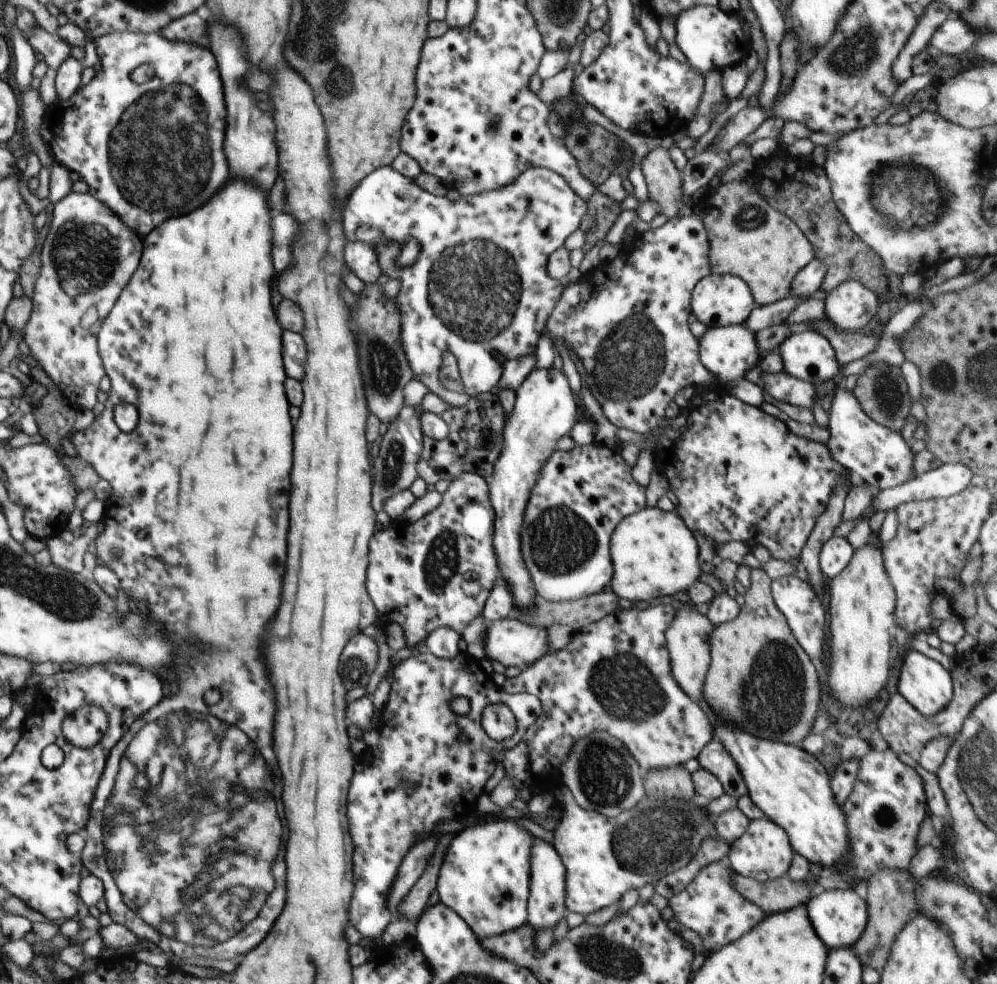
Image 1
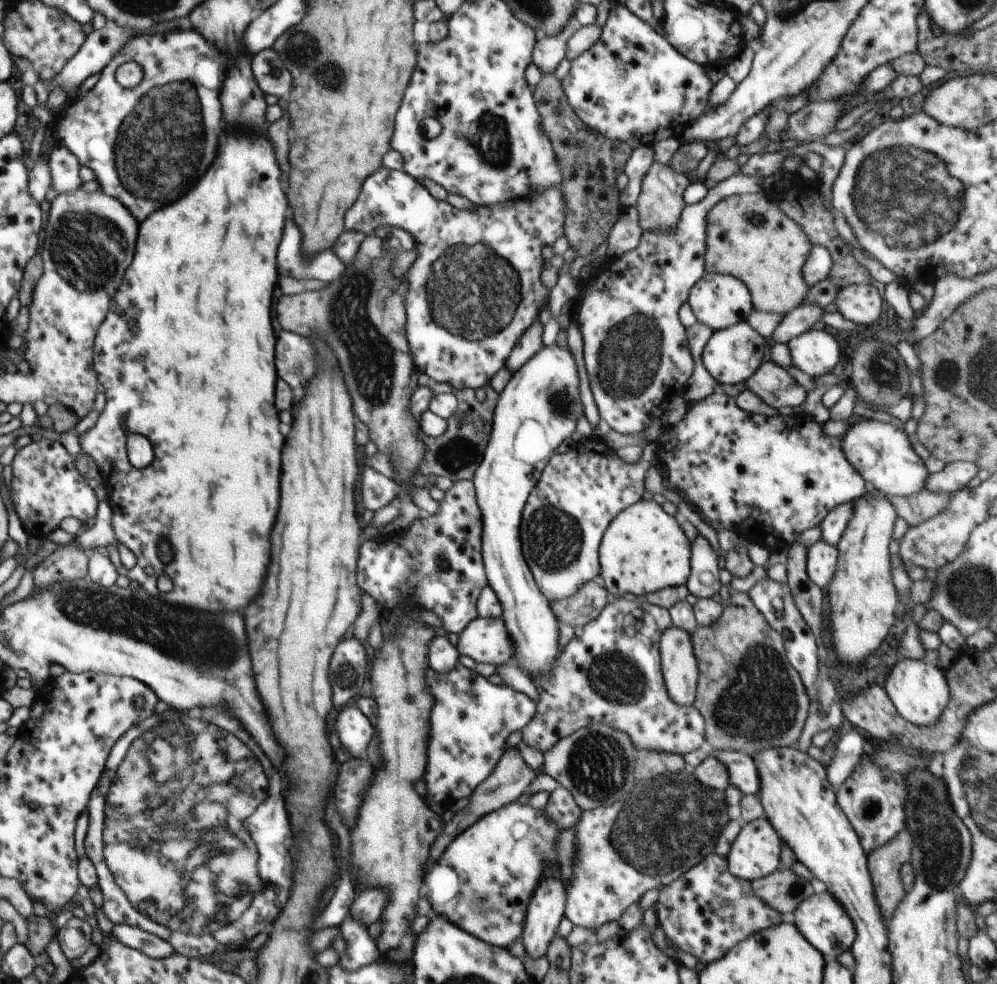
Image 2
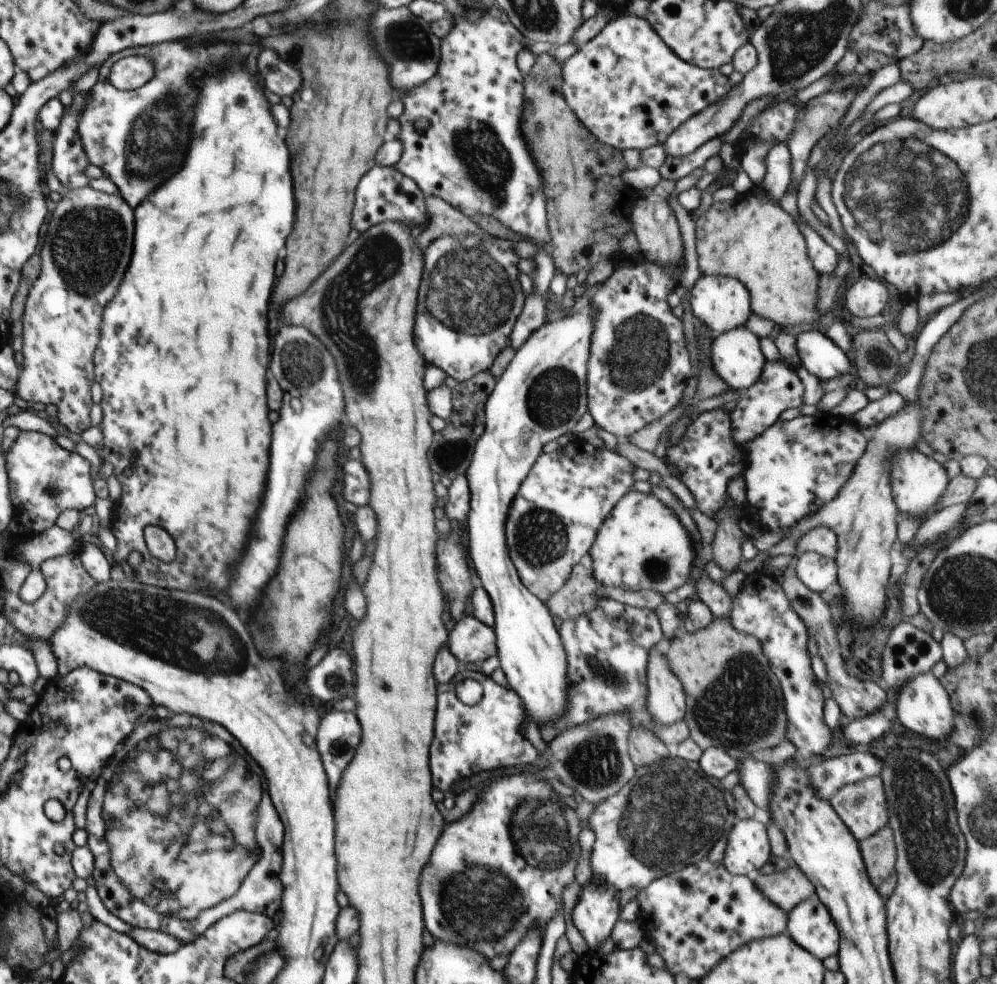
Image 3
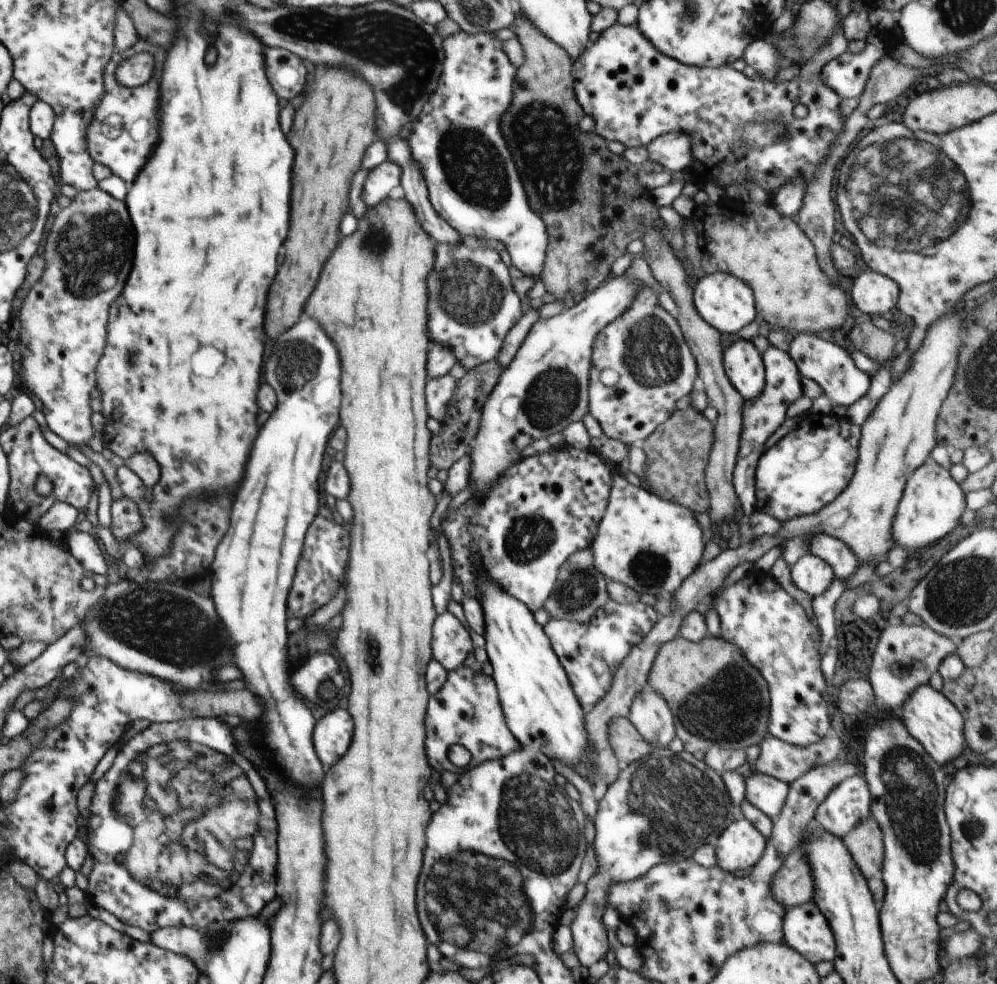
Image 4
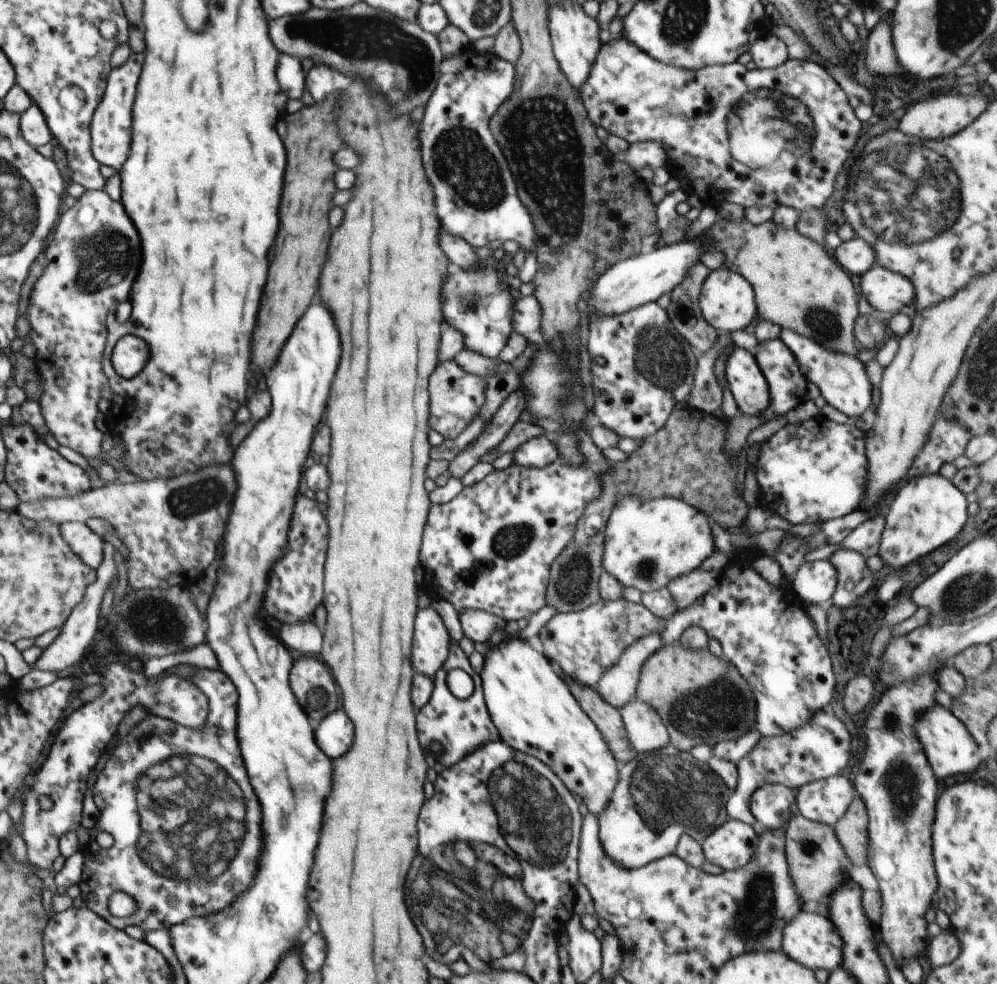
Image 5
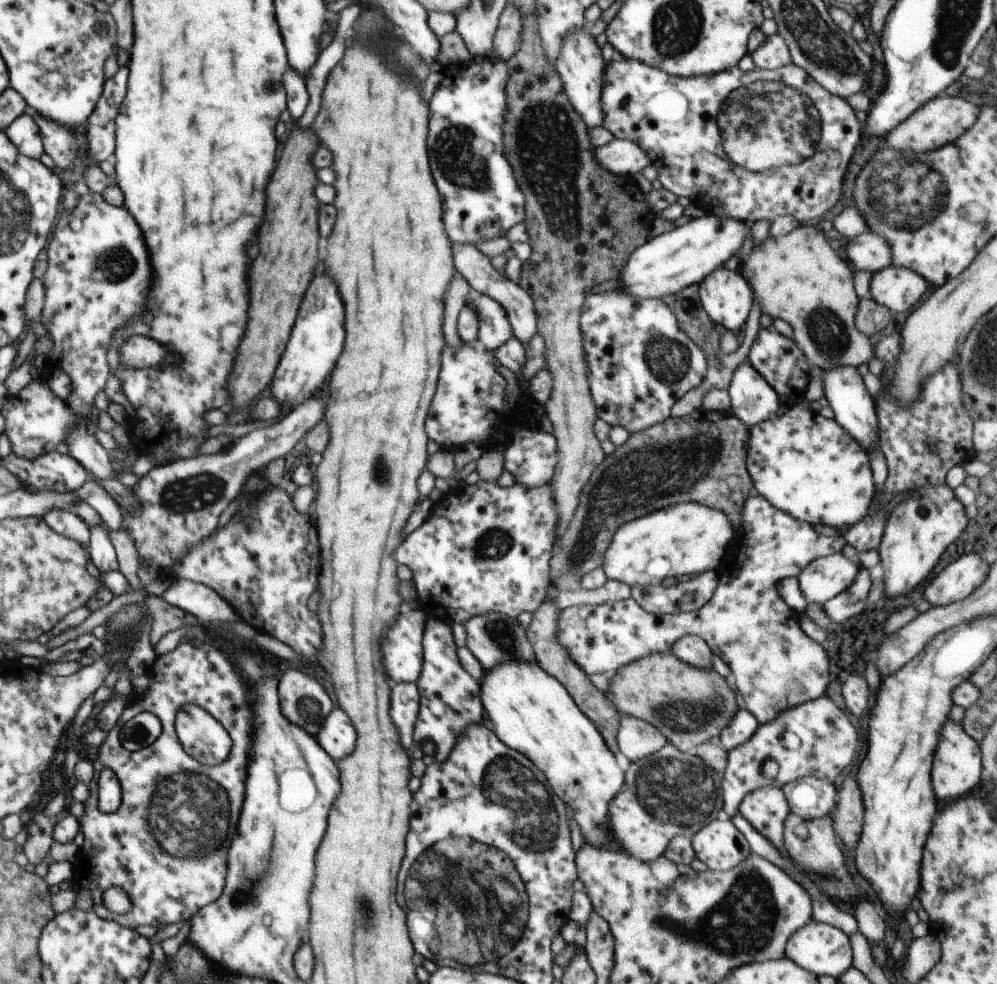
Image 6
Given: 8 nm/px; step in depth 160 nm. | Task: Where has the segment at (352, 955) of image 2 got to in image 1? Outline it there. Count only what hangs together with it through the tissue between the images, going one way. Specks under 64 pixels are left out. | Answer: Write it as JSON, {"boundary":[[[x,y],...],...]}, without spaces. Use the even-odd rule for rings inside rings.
{"boundary":[[[426,651],[411,655],[393,670],[388,716],[382,712],[378,724],[380,742],[358,754],[348,794],[352,802],[352,806],[348,804],[350,834],[356,846],[356,886],[348,916],[350,924],[366,938],[378,938],[395,917],[386,906],[386,898],[408,850],[441,822],[461,821],[477,812],[478,798],[487,794],[486,782],[496,770],[493,750],[514,748],[542,714],[536,695],[504,692],[492,681],[492,676],[482,670],[480,662],[465,654],[446,660]],[[460,696],[466,696],[470,704],[470,711],[464,715],[450,709],[450,702]],[[494,703],[506,704],[517,720],[516,733],[503,741],[490,738],[480,723],[482,710]],[[402,782],[412,784],[410,796],[402,796]]]}

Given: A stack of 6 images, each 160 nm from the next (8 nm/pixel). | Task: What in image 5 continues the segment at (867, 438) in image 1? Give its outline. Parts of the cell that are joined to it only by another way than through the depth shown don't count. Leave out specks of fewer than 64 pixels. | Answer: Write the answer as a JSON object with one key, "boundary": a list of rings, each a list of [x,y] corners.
{"boundary":[[[940,473],[914,477],[898,488],[885,512],[879,556],[884,563],[900,572],[902,567],[950,542],[968,518],[967,498],[961,490]]]}

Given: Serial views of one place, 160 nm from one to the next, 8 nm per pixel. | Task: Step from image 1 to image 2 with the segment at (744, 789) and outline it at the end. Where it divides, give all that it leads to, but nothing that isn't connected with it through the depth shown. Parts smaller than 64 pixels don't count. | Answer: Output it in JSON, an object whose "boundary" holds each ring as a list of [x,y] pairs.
{"boundary":[[[710,748],[708,754],[716,757],[727,768],[730,785],[734,785],[743,795],[758,796],[760,779],[751,756],[733,750],[714,752]]]}

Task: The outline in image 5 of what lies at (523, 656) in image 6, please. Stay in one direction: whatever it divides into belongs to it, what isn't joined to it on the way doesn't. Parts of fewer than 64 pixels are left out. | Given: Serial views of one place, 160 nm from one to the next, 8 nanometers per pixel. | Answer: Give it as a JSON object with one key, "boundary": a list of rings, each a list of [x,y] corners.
{"boundary":[[[464,609],[459,612],[464,634],[474,642],[489,644],[500,630],[506,628],[507,622],[499,616],[480,609]]]}

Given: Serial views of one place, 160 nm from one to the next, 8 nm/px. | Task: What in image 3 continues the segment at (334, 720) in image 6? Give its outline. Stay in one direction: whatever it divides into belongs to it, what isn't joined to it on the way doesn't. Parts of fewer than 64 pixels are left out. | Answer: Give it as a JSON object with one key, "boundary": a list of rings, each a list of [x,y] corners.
{"boundary":[[[330,712],[322,718],[318,728],[318,752],[326,766],[332,802],[342,778],[342,770],[350,764],[360,744],[360,722],[352,712]]]}

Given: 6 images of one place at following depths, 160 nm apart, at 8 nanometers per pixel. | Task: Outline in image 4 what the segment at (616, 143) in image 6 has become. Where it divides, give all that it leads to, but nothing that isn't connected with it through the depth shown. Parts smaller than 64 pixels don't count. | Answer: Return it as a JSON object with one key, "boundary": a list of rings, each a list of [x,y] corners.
{"boundary":[[[670,133],[657,137],[646,146],[648,150],[648,160],[660,164],[663,166],[664,171],[668,171],[672,174],[683,172],[690,164],[690,144],[692,144],[692,138],[690,134],[684,133]]]}

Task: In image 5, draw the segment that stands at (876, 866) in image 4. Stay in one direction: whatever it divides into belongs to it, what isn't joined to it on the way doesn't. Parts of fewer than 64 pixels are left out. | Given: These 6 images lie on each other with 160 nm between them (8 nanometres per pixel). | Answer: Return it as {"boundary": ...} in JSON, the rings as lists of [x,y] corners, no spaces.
{"boundary":[[[855,792],[848,810],[834,826],[835,835],[847,857],[856,866],[868,866],[869,818],[860,795]]]}

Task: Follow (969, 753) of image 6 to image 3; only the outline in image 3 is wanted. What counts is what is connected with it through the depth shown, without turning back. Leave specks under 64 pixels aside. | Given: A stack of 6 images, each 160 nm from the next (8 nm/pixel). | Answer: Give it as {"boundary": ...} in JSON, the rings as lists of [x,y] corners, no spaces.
{"boundary":[[[932,671],[919,674],[905,682],[898,689],[895,707],[897,710],[897,722],[900,722],[912,733],[924,736],[924,738],[930,738],[930,740],[944,742],[948,737],[952,737],[955,714],[950,697],[940,679],[934,676]]]}

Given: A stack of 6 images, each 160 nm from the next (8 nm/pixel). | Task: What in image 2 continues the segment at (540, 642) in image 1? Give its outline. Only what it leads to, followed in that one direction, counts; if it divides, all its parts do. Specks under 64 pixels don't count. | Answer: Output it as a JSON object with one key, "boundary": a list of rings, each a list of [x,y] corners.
{"boundary":[[[478,616],[459,635],[456,647],[459,654],[470,656],[476,663],[498,666],[514,656],[515,644],[502,617],[485,619]]]}

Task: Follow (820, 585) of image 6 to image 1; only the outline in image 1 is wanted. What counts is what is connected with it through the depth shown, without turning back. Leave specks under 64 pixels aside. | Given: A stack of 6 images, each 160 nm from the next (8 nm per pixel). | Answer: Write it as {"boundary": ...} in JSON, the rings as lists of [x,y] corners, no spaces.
{"boundary":[[[832,537],[820,550],[819,563],[826,581],[838,576],[852,560],[855,549],[846,537]]]}

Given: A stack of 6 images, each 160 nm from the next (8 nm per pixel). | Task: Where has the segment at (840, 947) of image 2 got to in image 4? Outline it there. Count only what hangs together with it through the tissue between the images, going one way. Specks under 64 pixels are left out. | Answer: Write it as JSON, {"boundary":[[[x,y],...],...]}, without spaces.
{"boundary":[[[813,902],[788,910],[783,921],[783,936],[786,946],[796,950],[815,967],[836,957],[837,947],[832,930]]]}

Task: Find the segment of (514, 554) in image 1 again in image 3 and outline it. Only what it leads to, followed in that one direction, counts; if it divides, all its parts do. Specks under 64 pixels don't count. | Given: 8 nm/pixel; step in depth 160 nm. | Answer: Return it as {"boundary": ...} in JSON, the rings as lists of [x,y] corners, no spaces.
{"boundary":[[[584,309],[573,316],[562,314],[559,321],[547,321],[535,330],[528,340],[515,352],[514,358],[504,374],[497,379],[494,390],[485,402],[485,433],[476,441],[475,453],[464,475],[469,482],[470,512],[467,518],[467,552],[474,564],[483,588],[493,602],[497,656],[500,668],[525,706],[527,716],[531,716],[541,729],[556,719],[565,716],[567,701],[567,656],[558,628],[554,625],[553,614],[535,594],[523,585],[519,572],[507,548],[506,521],[510,505],[524,479],[530,474],[535,460],[543,453],[542,448],[550,440],[556,440],[567,432],[573,432],[587,407],[587,362],[593,329],[593,315]]]}

